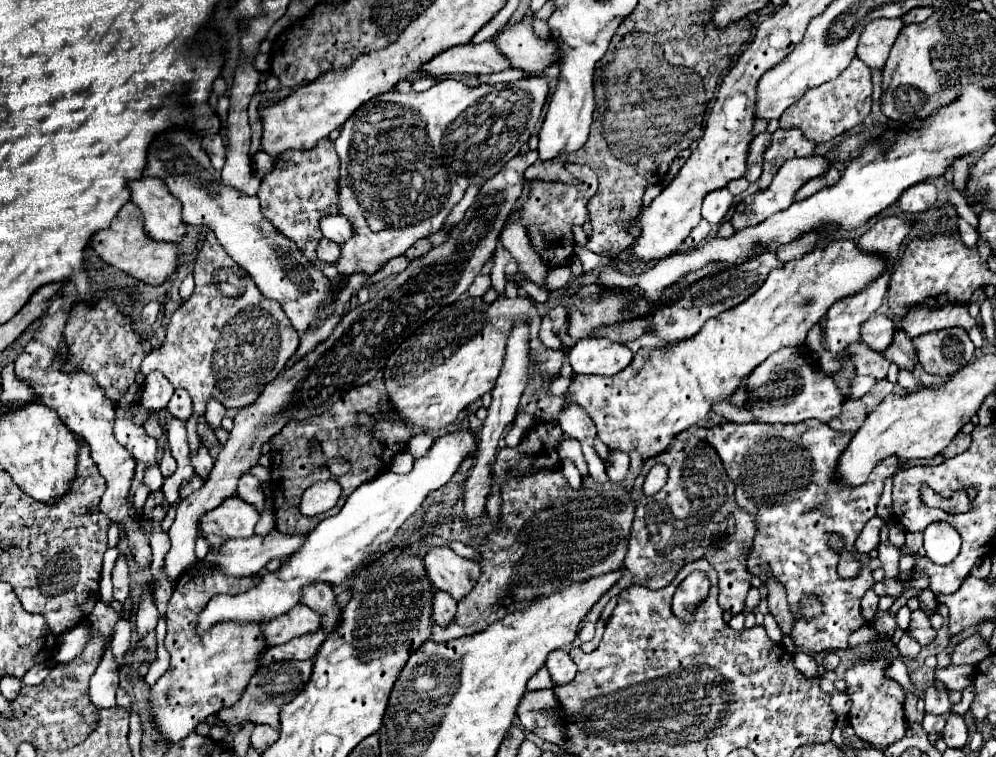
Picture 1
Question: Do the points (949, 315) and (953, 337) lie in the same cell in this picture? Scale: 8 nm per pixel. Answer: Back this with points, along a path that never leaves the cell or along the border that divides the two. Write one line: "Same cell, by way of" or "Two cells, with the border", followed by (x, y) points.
Two cells, with the border (913, 339), (928, 334), (928, 332), (960, 327), (969, 334), (977, 349)

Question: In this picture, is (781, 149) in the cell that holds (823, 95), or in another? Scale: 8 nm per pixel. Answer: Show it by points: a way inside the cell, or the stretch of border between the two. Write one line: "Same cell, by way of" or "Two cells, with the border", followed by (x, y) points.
Two cells, with the border (780, 128), (783, 128), (784, 130), (800, 129), (804, 133), (804, 136), (808, 138), (808, 140), (813, 140), (817, 143)

